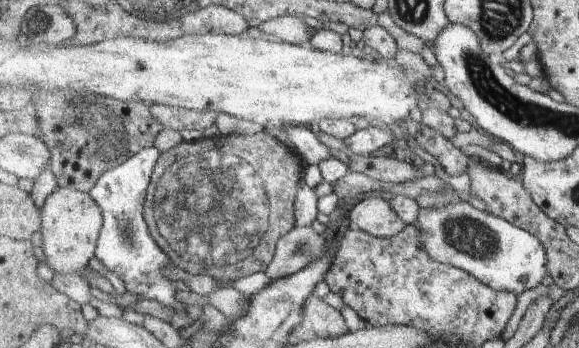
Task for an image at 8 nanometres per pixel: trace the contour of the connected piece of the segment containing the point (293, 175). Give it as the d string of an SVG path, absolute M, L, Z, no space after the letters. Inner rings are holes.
M264 132L245 136L231 135L220 139L202 138L181 143L181 145L160 154L160 162L157 163L156 171L152 176L152 183L149 185L144 215L152 232L152 237L161 247L161 250L171 257L174 265L189 273L209 275L222 281L237 281L257 272L266 272L276 256L277 243L280 242L283 235L289 235L289 231L292 231L293 227L296 226L295 203L297 191L299 191L301 179L305 175L306 166L307 162L295 149L283 145L281 141L277 141L275 137L271 137Z

